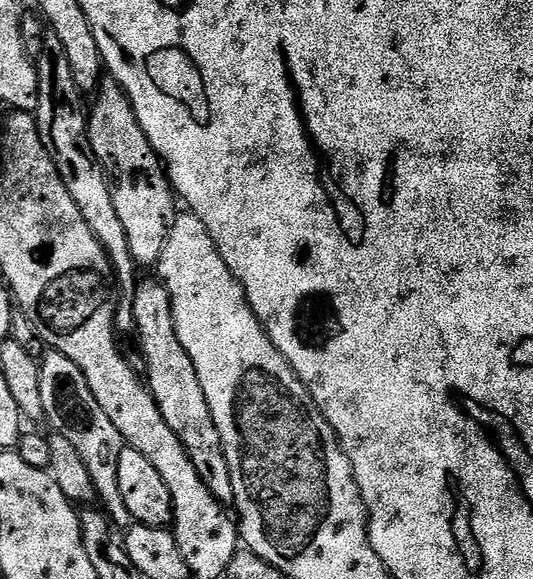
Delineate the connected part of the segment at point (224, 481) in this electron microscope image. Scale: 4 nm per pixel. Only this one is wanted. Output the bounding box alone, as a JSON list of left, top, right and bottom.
[132,280,234,506]

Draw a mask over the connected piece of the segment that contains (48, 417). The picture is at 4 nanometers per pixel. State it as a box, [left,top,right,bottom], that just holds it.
[40,351,126,517]

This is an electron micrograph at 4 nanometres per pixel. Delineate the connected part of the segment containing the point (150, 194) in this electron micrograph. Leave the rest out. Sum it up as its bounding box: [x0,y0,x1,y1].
[87,78,178,268]

